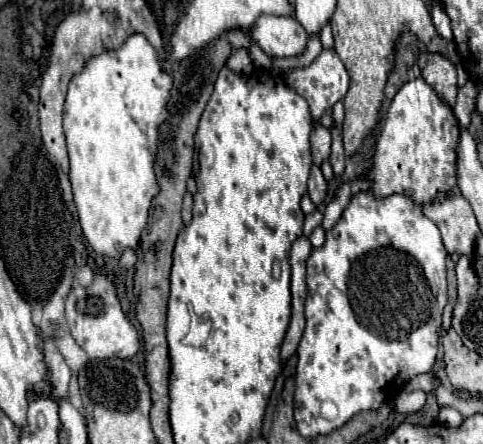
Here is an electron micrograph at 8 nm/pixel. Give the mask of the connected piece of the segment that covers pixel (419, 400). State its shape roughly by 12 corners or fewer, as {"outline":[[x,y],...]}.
{"outline":[[425,392],[399,394],[397,412],[411,414],[425,406]]}

